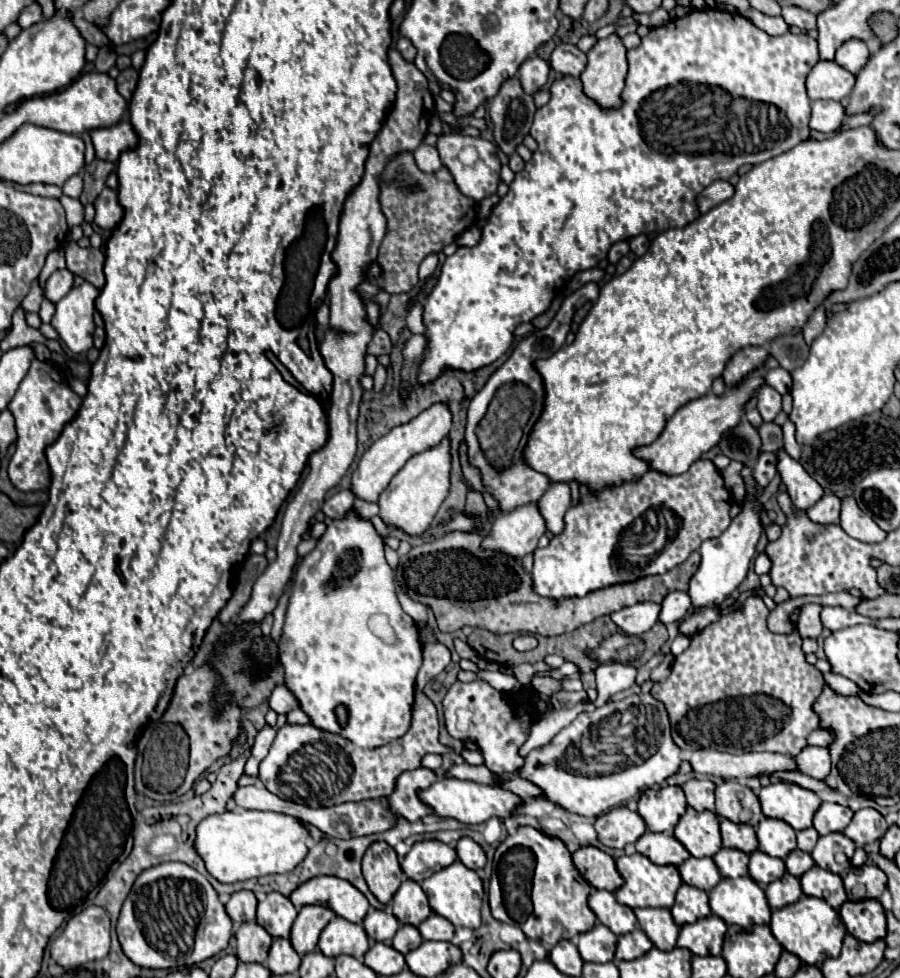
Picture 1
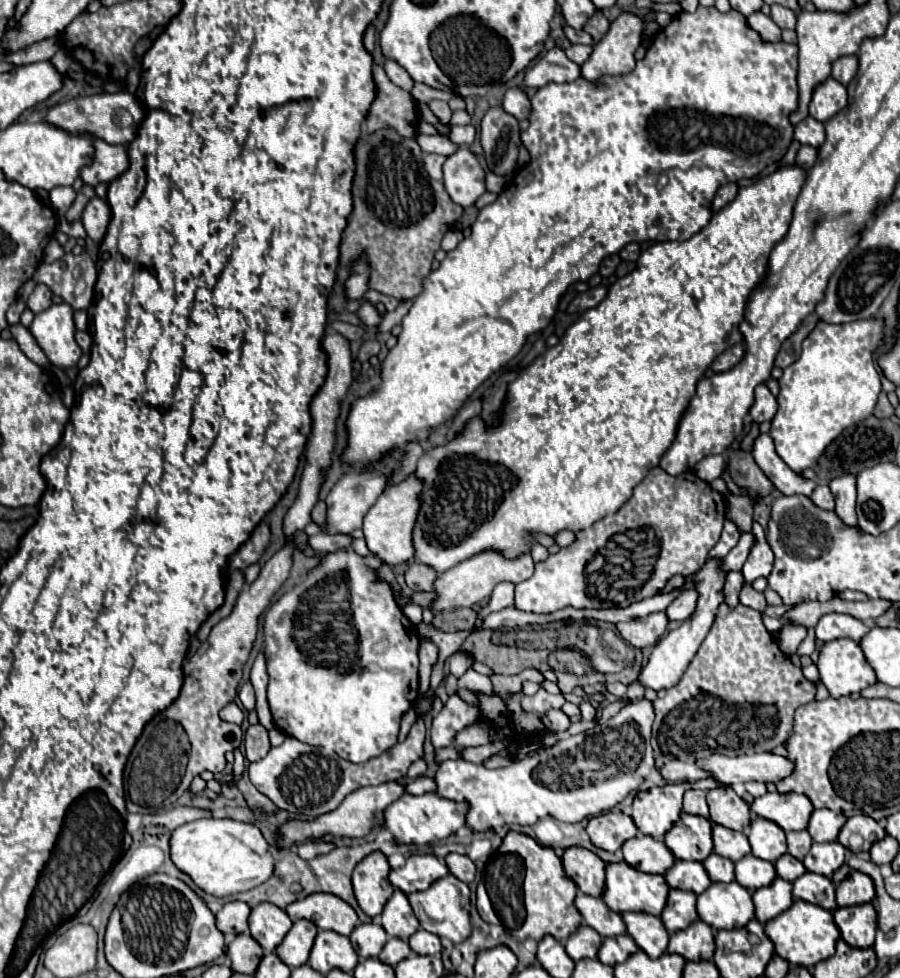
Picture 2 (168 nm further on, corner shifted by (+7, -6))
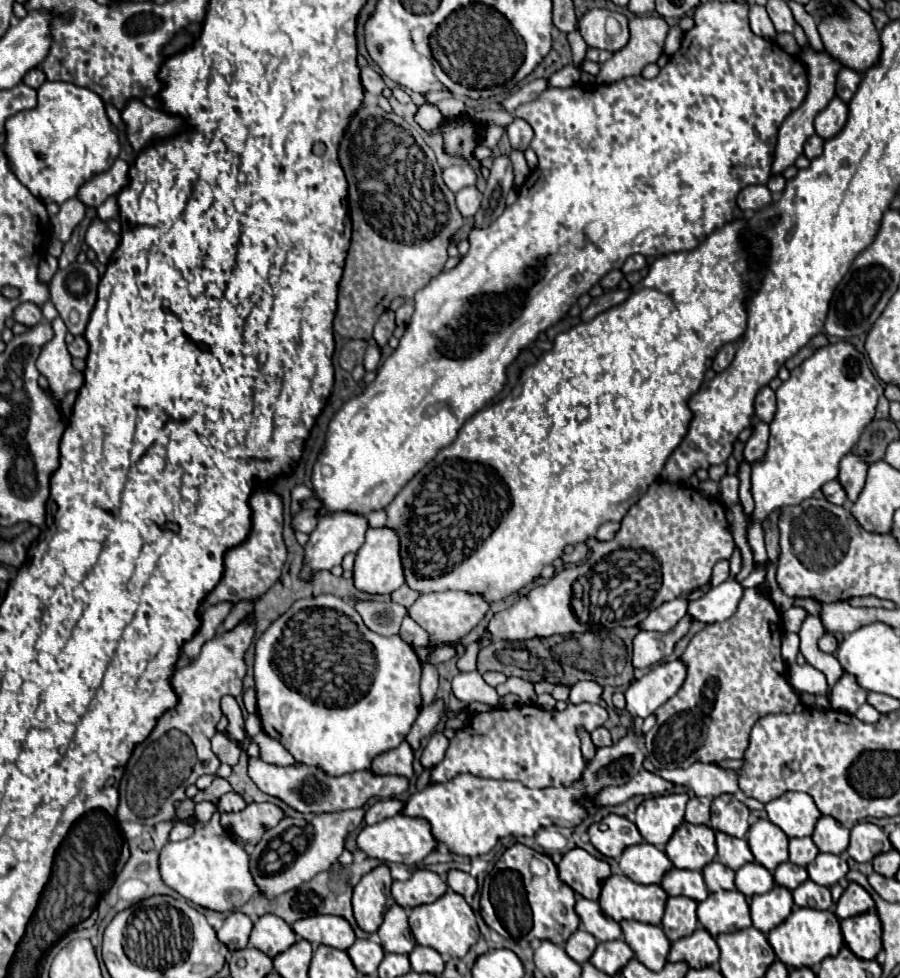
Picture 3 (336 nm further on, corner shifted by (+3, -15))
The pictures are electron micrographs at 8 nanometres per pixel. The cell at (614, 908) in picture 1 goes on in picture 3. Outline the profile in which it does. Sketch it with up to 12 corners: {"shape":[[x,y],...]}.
{"shape":[[576,897],[576,913],[598,941],[622,937],[596,901]]}

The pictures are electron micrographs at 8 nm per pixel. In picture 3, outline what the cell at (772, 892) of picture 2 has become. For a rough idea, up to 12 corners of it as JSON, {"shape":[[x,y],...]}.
{"shape":[[786,887],[750,901],[752,925],[772,931],[794,909]]}

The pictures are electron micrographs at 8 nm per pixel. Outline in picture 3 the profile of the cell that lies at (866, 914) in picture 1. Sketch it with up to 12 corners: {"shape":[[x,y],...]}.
{"shape":[[876,911],[840,921],[848,949],[874,959],[882,949]]}

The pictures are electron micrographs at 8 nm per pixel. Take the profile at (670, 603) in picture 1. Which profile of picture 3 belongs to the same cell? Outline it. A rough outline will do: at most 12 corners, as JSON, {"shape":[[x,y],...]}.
{"shape":[[736,579],[710,589],[688,605],[704,623],[734,615],[744,587]]}

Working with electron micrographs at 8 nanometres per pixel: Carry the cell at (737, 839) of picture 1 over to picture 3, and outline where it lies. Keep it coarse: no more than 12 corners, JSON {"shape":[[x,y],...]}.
{"shape":[[716,833],[718,861],[740,869],[754,861],[746,839]]}

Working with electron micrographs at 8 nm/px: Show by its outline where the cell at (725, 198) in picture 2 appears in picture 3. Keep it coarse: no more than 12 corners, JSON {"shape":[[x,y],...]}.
{"shape":[[748,185],[738,195],[742,211],[754,211],[772,201],[766,185]]}

